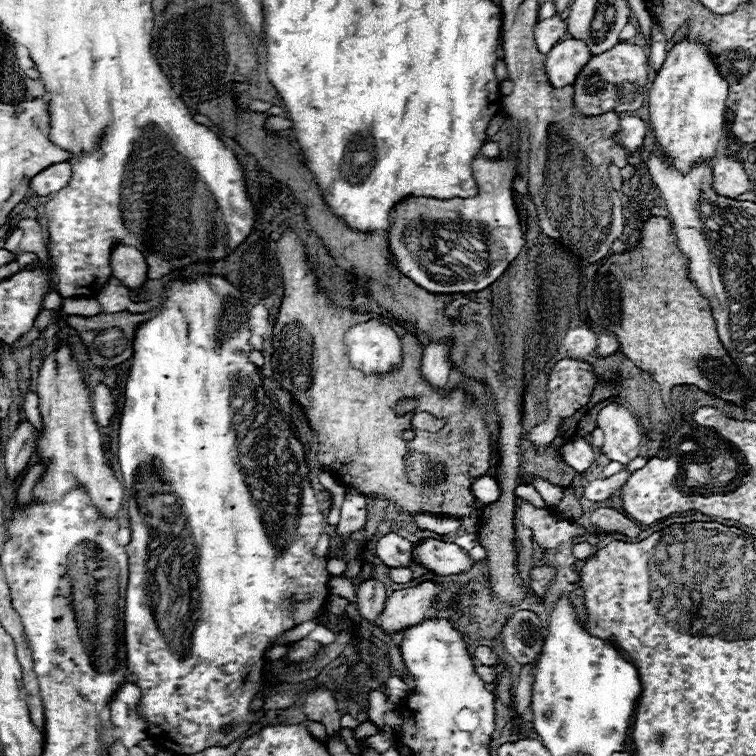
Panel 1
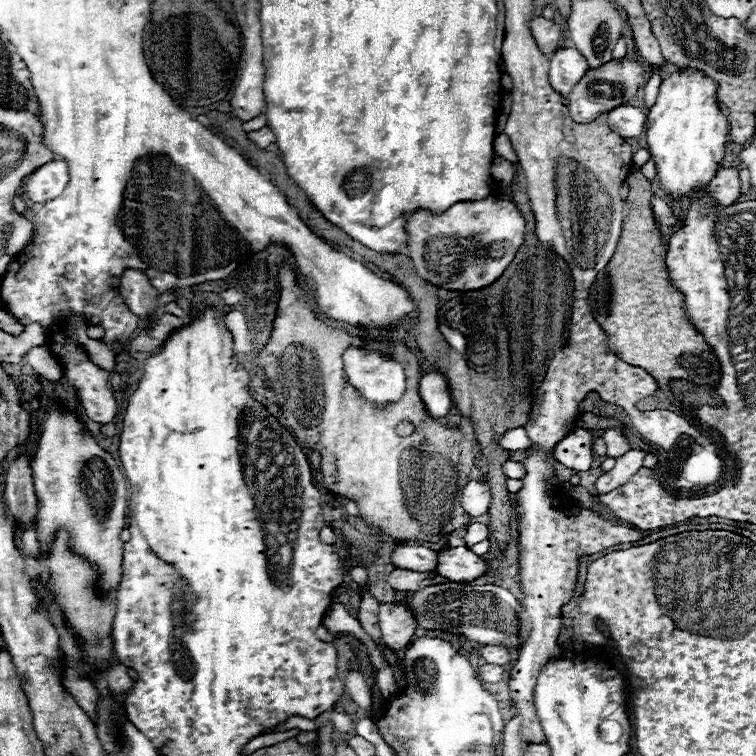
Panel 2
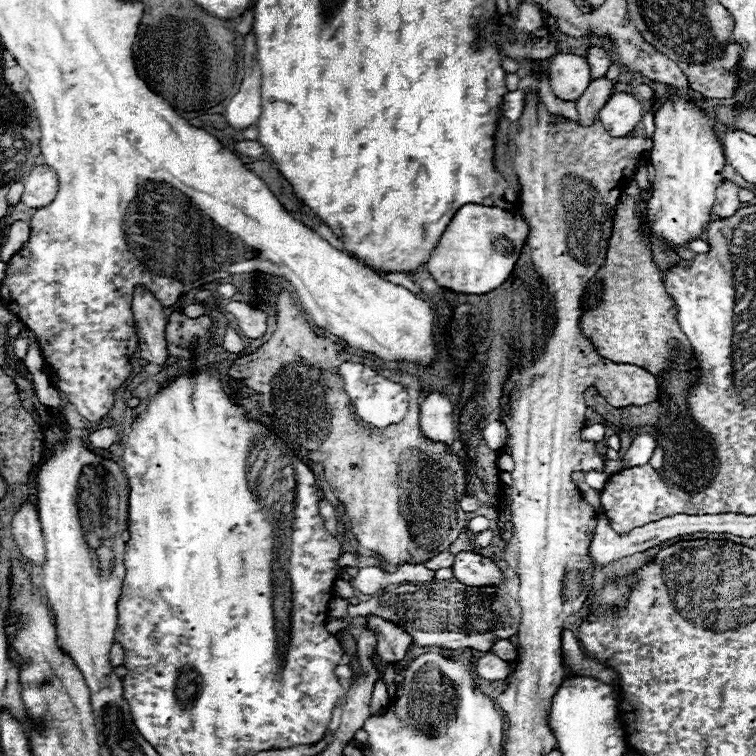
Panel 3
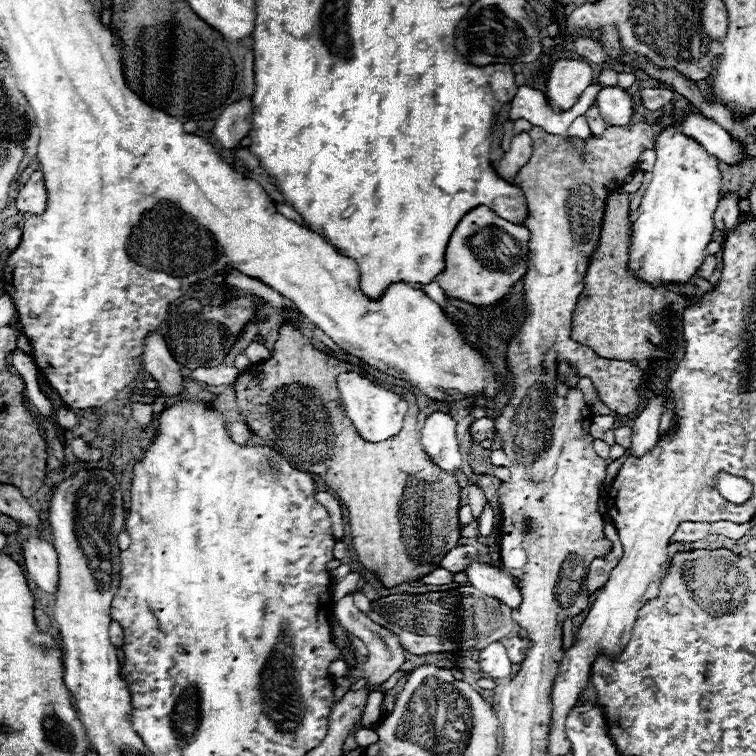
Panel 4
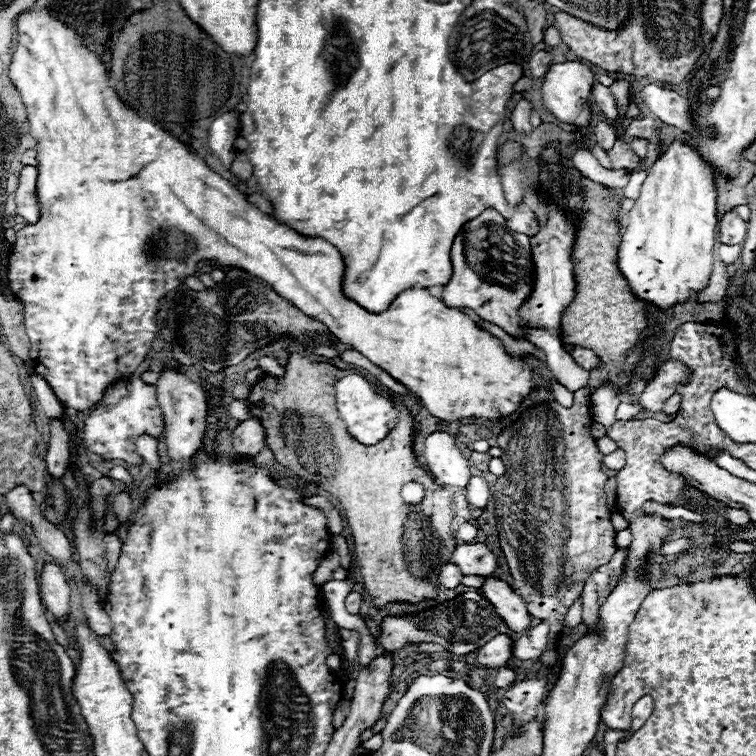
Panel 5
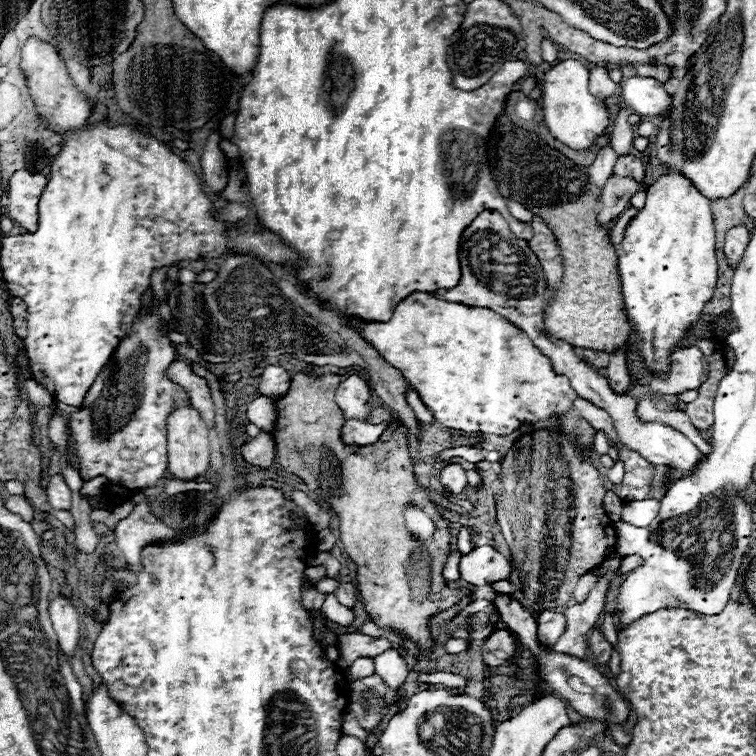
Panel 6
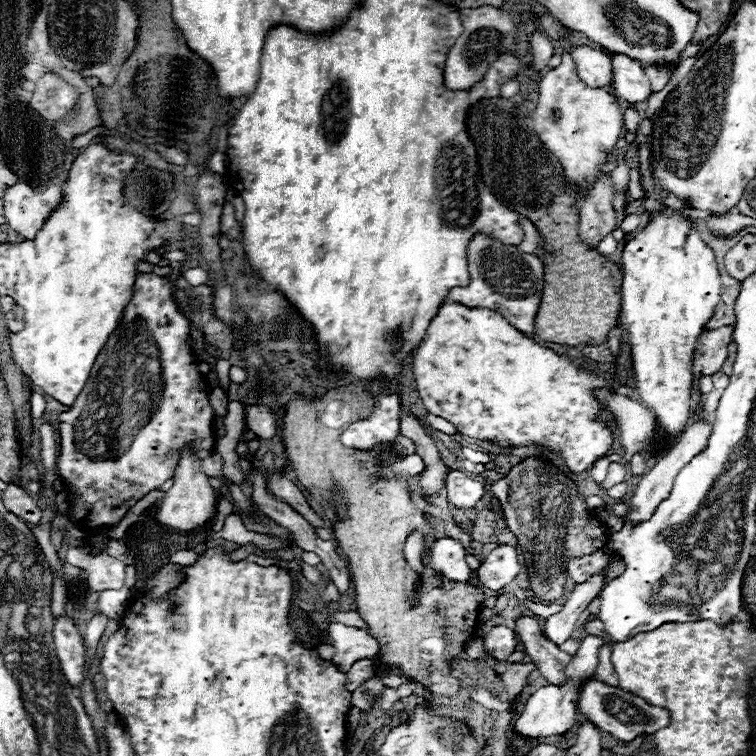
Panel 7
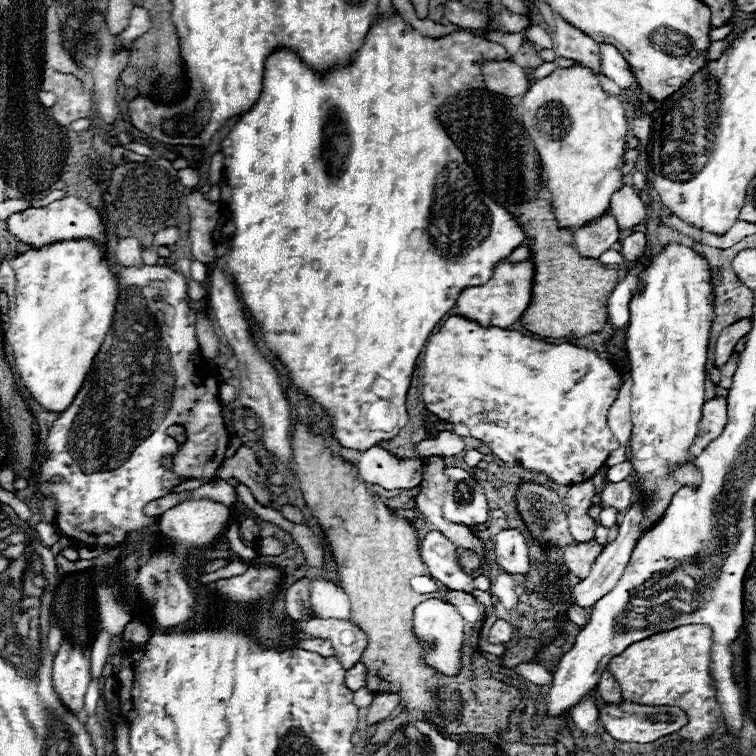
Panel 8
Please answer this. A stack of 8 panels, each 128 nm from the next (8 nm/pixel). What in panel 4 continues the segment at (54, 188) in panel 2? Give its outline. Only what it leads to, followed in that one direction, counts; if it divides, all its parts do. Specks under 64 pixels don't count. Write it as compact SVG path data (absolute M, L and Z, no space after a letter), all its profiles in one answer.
M36 170L30 180L20 188L18 198L16 198L16 208L20 212L28 212L28 214L42 214L46 210L48 204L48 194L44 188L44 178L42 178L42 170Z

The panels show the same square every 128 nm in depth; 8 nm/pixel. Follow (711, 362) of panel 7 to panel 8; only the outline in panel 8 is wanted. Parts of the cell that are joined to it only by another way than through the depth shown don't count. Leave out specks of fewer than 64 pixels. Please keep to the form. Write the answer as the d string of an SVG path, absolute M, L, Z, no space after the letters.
M742 318L738 322L734 322L732 326L724 328L716 340L716 358L714 364L720 368L724 366L730 356L734 354L734 346L752 330L752 318Z

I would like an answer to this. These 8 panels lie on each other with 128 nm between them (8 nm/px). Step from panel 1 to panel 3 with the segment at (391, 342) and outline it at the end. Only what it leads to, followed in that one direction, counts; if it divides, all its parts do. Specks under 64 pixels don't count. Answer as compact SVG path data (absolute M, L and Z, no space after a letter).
M344 362L340 366L340 376L344 380L344 390L352 400L354 412L360 416L364 424L370 424L374 428L386 428L388 424L396 424L404 418L408 412L408 392L404 386L388 382L380 374L376 374L372 368L362 364L350 364Z

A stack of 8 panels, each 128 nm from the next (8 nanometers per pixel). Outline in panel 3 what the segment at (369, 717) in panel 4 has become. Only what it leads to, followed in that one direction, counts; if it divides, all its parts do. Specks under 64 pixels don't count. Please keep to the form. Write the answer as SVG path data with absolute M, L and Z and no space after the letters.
M381 678L377 679L377 681L375 682L371 702L385 704L383 705L385 707L388 707L390 704L386 683Z

